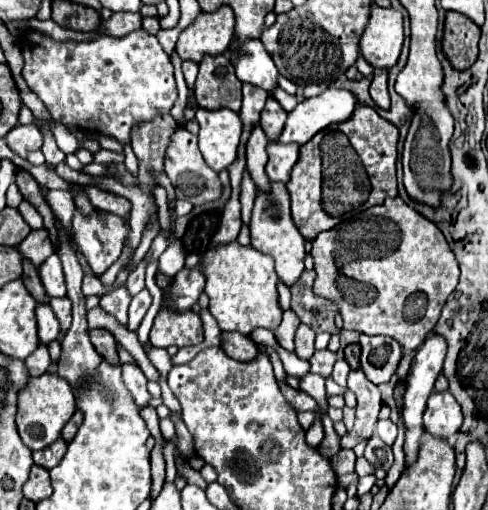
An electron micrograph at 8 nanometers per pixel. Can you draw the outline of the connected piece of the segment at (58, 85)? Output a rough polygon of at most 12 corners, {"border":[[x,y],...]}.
{"border":[[21,36],[55,122],[131,144],[177,102],[171,58],[121,38]]}

